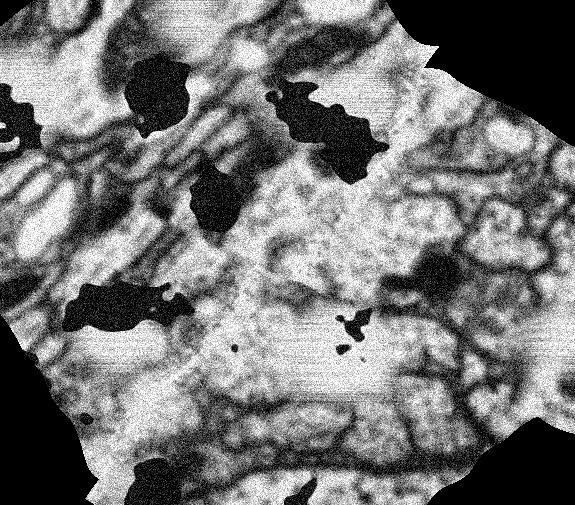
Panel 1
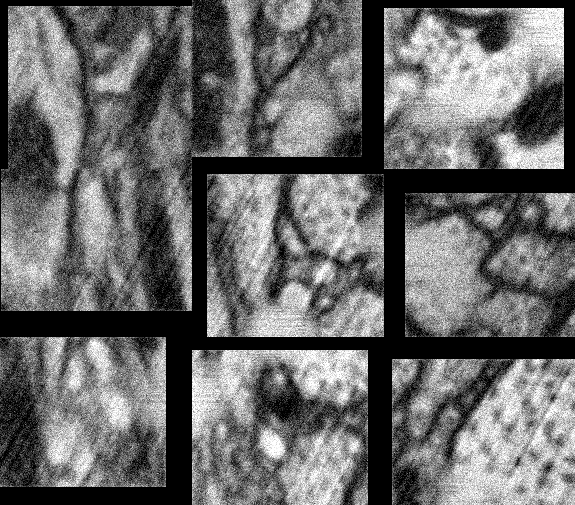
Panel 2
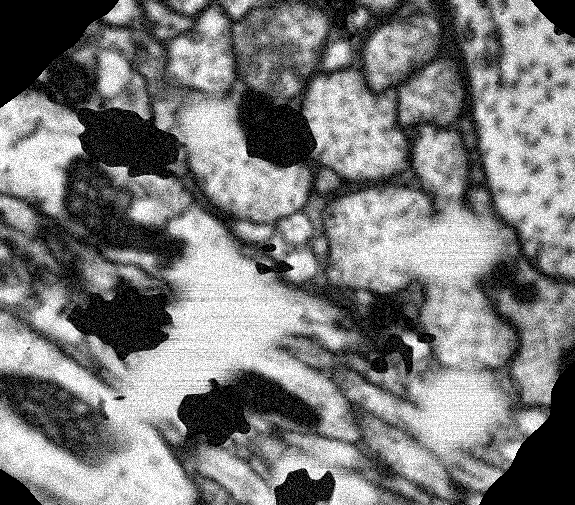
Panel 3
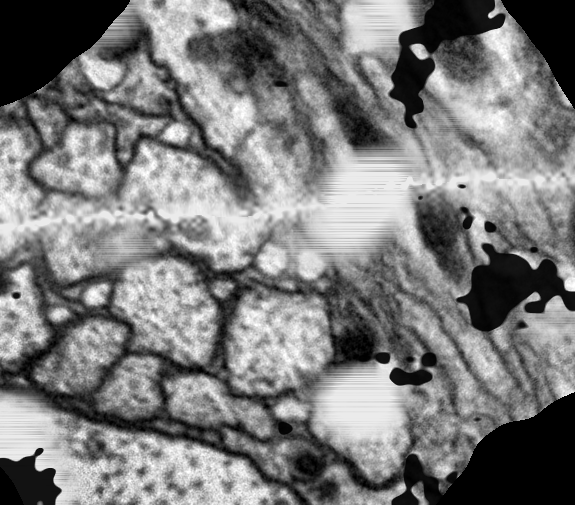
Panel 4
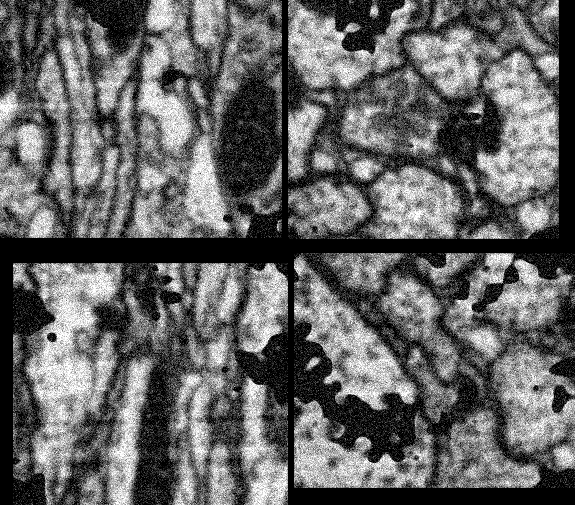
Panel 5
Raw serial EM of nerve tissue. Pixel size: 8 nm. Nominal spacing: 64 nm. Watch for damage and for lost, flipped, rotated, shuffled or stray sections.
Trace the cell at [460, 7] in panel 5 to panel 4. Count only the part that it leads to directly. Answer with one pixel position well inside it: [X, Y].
[50, 118]

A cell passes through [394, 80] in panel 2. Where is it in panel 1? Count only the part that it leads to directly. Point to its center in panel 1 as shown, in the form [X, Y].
[500, 238]

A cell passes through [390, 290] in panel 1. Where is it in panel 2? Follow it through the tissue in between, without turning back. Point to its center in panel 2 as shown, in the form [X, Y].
[349, 187]

